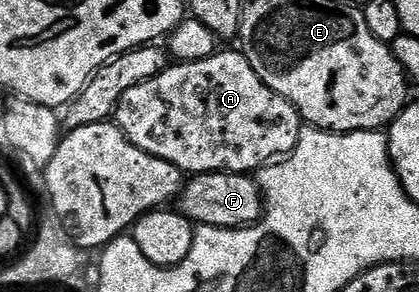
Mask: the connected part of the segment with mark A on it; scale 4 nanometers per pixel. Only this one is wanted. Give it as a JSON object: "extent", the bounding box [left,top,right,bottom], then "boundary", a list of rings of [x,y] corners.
{"extent":[115,50,301,175],"boundary":[[[216,50],[214,55],[196,63],[176,62],[149,81],[133,85],[115,107],[115,126],[121,128],[137,149],[161,157],[191,175],[210,175],[213,171],[230,171],[233,175],[258,173],[290,155],[299,143],[301,130],[297,109],[293,109],[281,93],[273,93],[273,89],[253,73],[253,65],[249,65],[242,50],[234,50]]]}

